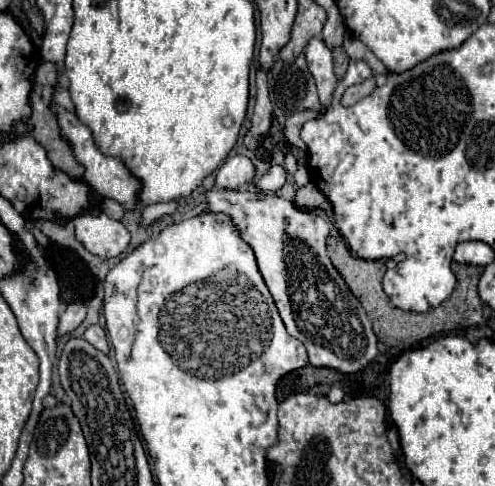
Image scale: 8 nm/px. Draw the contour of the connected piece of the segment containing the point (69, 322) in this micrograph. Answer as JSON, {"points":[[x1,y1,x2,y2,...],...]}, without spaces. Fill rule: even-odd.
{"points":[[83,303,67,305,61,319,59,319,59,329,57,329,59,337,63,337,63,335,71,333,73,329,77,329,77,325,85,319,85,311,87,311,87,307]]}

